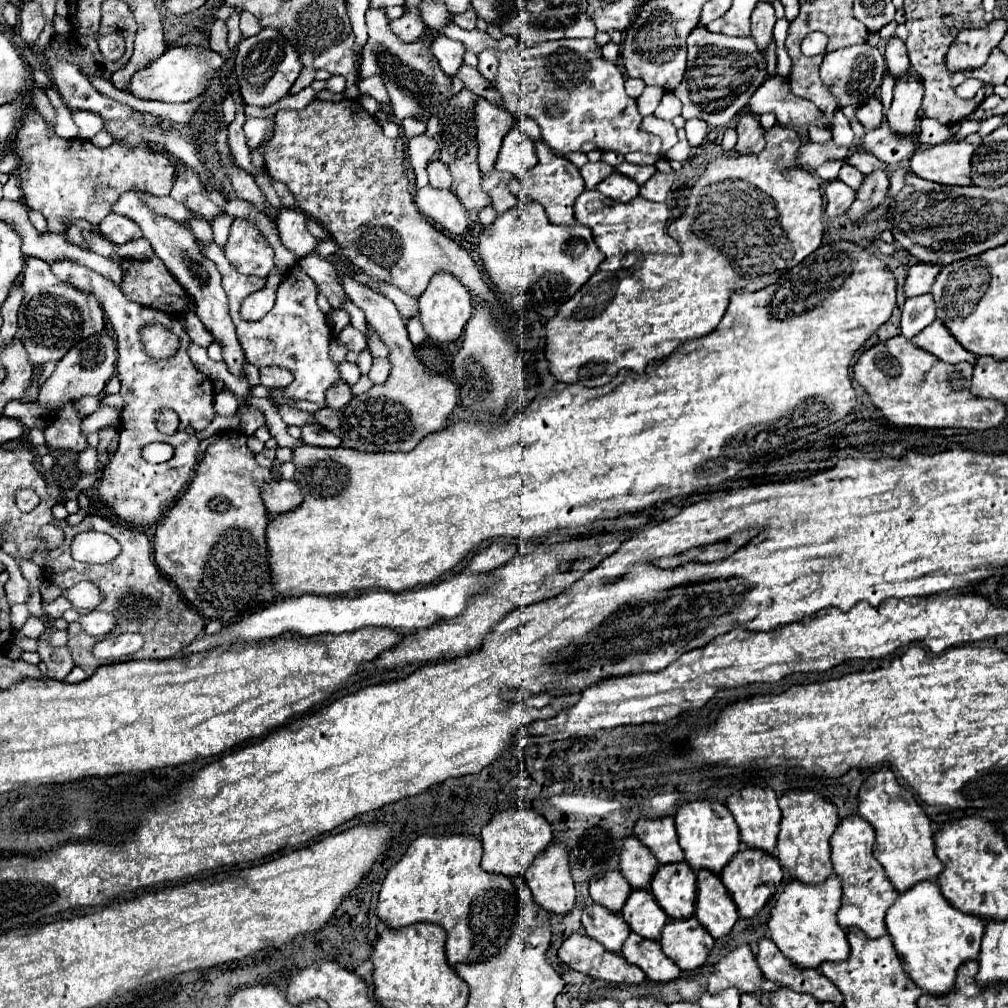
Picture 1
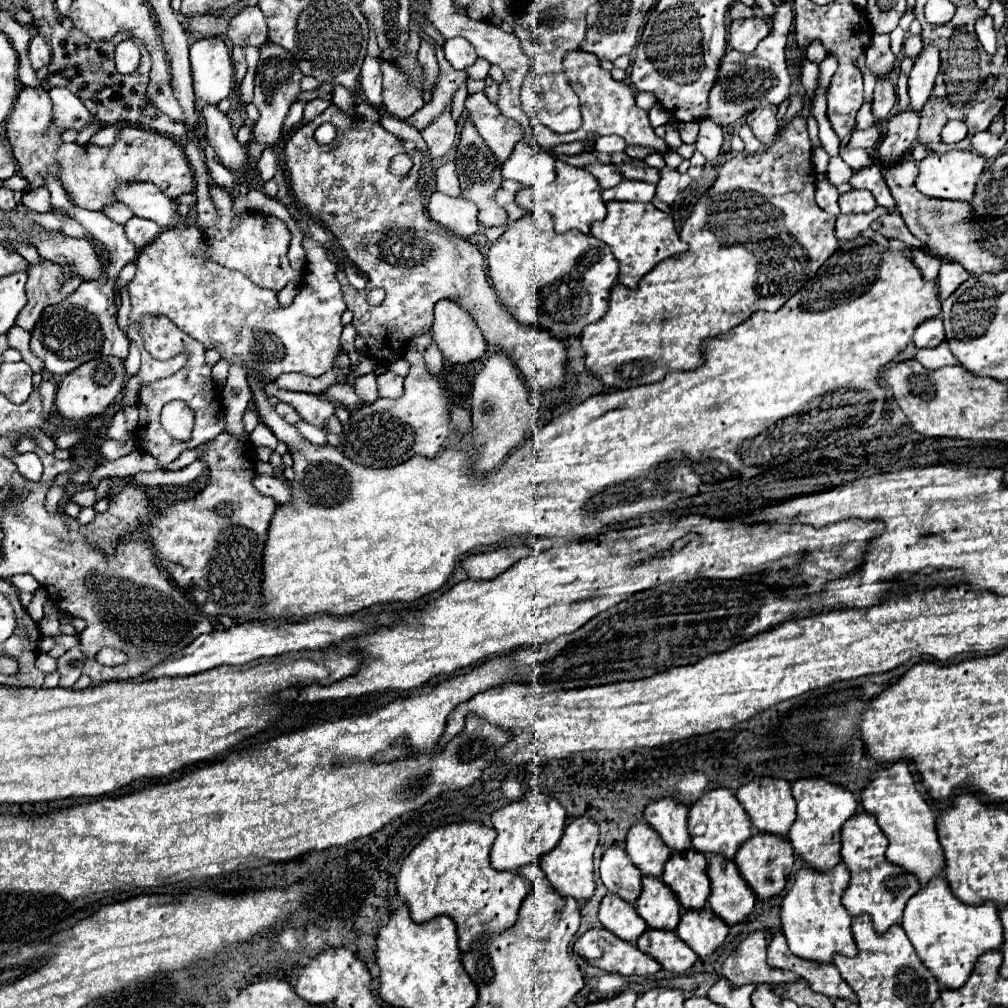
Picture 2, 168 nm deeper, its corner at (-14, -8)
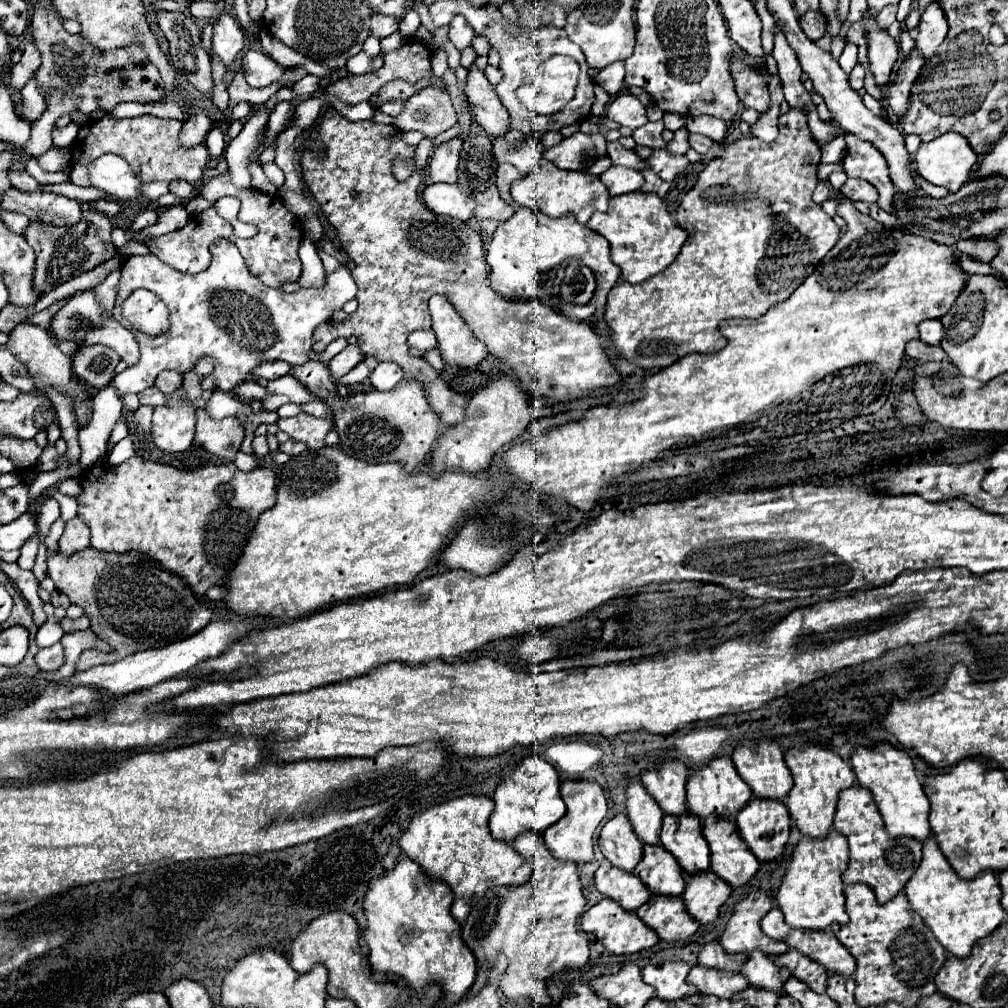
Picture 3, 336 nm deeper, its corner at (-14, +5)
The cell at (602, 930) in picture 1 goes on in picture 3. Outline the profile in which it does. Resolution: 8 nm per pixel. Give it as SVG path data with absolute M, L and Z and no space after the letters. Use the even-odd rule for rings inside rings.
M602 863L596 869L594 883L604 897L618 901L628 911L636 911L650 899L648 887L634 873L624 873L610 863Z

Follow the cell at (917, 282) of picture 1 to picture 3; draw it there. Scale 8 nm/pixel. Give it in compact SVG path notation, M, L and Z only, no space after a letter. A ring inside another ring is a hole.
M982 237L978 239L974 245L964 245L962 247L964 251L962 253L968 253L972 259L978 259L978 261L984 261L984 263L990 263L992 257L998 253L998 245L994 239L988 239L988 237Z

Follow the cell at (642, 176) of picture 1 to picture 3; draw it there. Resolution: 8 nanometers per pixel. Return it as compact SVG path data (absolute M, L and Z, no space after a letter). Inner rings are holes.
M608 141L608 157L612 159L614 165L622 165L622 167L632 167L632 169L640 169L640 167L648 167L646 161L642 161L632 149L624 149L618 141Z

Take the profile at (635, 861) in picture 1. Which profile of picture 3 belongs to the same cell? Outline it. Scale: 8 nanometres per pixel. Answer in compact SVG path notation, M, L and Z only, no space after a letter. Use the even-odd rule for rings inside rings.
M630 781L626 787L626 813L634 833L642 843L658 845L664 811L652 801L652 795L640 781Z

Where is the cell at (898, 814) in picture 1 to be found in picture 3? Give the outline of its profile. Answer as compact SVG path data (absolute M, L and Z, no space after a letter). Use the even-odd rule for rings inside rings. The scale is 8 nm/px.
M880 741L874 747L856 747L850 755L850 761L858 783L870 789L874 803L882 815L886 831L890 835L906 835L918 841L926 841L930 837L930 825L928 825L930 803L922 789L922 783L916 777L910 755L902 749L892 747L886 741Z

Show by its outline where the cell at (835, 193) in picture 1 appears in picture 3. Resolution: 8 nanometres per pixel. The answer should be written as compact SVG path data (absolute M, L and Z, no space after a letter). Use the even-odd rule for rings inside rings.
M848 179L842 189L840 189L850 201L866 201L866 203L876 203L878 193L876 187L870 185L868 181L860 181L860 179Z

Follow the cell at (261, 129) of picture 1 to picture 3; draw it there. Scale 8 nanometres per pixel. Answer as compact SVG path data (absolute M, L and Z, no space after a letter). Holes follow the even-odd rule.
M276 163L264 165L264 173L266 173L266 177L270 179L270 183L274 183L274 187L276 187L278 191L284 187L284 173L282 173L282 169L280 169Z

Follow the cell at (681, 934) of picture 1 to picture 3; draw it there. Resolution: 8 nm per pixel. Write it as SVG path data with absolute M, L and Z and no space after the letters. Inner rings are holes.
M712 871L696 873L686 879L684 903L690 915L700 923L712 923L718 917L720 905L730 897L732 887L724 883L724 879L716 877Z

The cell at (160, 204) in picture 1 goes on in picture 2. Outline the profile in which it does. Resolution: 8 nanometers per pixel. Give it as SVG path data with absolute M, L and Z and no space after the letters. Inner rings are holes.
M136 182L120 186L120 190L116 190L116 198L118 202L130 206L136 216L154 220L160 228L174 228L182 222L182 216L176 210L176 202L164 196L154 184Z

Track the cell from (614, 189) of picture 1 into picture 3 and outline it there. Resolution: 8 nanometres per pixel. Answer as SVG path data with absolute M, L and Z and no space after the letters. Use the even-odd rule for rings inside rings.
M612 167L600 175L604 185L608 187L610 195L622 195L622 193L632 193L638 191L644 183L644 177L638 169L630 167Z

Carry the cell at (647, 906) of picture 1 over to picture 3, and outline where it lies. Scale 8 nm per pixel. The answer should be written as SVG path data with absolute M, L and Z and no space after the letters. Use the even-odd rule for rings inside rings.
M644 845L644 853L634 869L634 875L656 895L680 897L684 893L684 871L678 867L676 857L672 859L662 845L660 849Z

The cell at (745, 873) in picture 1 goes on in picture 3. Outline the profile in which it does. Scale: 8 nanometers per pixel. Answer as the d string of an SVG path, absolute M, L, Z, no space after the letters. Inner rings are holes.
M748 801L748 805L736 815L738 831L742 839L748 843L748 847L754 851L754 855L760 861L776 859L788 841L790 835L790 817L786 805L776 805L776 801Z

